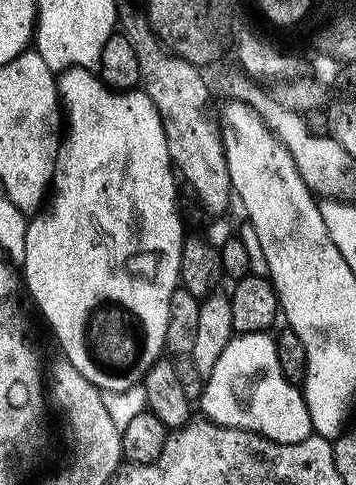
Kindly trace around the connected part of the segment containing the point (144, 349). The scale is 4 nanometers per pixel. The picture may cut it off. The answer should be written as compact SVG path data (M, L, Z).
M88 68L63 71L59 75L58 85L62 110L66 115L66 133L63 135L60 155L56 161L54 193L50 198L52 210L45 209L43 213L36 216L41 216L41 218L33 217L28 223L22 282L26 290L32 293L32 298L36 301L41 316L48 321L49 328L56 333L56 338L60 341L61 348L64 349L63 357L67 362L74 364L74 368L78 368L78 372L82 372L82 376L86 376L86 380L90 380L90 384L97 386L100 391L107 392L109 395L110 393L124 394L127 390L134 389L135 386L137 389L143 383L152 365L161 361L166 350L166 328L170 324L170 300L180 286L180 261L186 237L184 222L180 219L180 206L176 203L177 175L174 173L172 158L168 154L166 132L162 128L158 108L154 100L150 100L150 96L144 93L143 89L137 88L123 92L109 90L107 84L100 81L99 77Z

